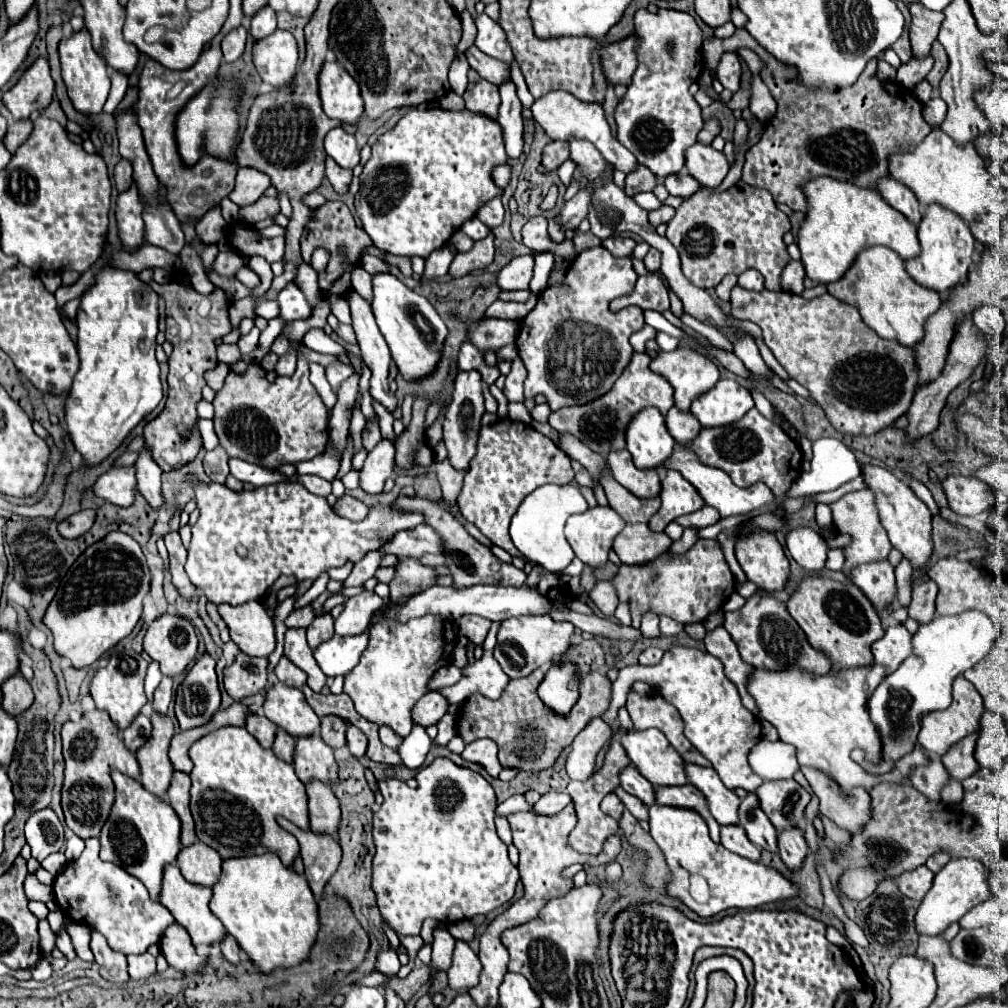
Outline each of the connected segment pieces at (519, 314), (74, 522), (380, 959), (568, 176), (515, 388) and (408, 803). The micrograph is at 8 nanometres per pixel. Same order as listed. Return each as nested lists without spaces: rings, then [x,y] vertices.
[[[531,295],[525,303],[505,303],[505,301],[495,301],[487,307],[483,317],[495,317],[495,319],[523,319],[533,307],[535,307],[537,295]]]
[[[93,509],[79,511],[79,513],[67,517],[65,521],[59,523],[59,533],[65,539],[77,539],[79,535],[83,535],[83,533],[87,533],[91,529],[93,521],[95,521],[95,511]]]
[[[387,949],[387,951],[379,951],[377,955],[377,961],[375,961],[375,971],[379,971],[381,975],[385,975],[387,979],[395,977],[397,971],[399,971],[401,963],[399,963],[399,957],[393,949]]]
[[[570,158],[567,159],[565,163],[563,163],[563,165],[558,168],[558,176],[567,187],[570,185],[575,168],[575,163],[573,163]]]
[[[513,359],[511,363],[511,373],[505,379],[505,395],[509,401],[523,401],[523,381],[527,377],[527,369],[521,363],[521,359]]]
[[[439,757],[429,767],[417,771],[417,783],[419,787],[411,789],[405,781],[379,781],[383,805],[373,817],[377,853],[373,857],[371,887],[377,895],[381,915],[389,921],[395,933],[401,935],[419,935],[421,923],[427,917],[451,925],[473,915],[487,915],[515,895],[515,885],[519,881],[517,866],[507,857],[507,845],[501,843],[495,831],[497,799],[493,787],[481,775]]]

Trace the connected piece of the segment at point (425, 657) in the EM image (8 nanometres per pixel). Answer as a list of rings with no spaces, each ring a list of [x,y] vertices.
[[[425,615],[419,619],[409,619],[405,623],[397,623],[391,619],[373,619],[369,629],[369,643],[361,655],[359,665],[345,676],[343,692],[347,693],[355,705],[355,711],[371,723],[387,725],[401,737],[407,737],[411,723],[411,707],[429,693],[429,679],[439,667],[451,663],[451,651],[457,645],[457,629],[455,623],[445,623],[445,619],[437,619],[435,615]]]

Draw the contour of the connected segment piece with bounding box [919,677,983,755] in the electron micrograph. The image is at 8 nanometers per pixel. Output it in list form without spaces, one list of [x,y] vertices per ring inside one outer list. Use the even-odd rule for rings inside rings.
[[[959,677],[953,683],[953,703],[949,709],[945,711],[937,711],[931,715],[925,715],[921,721],[921,733],[919,733],[919,745],[927,751],[933,751],[937,755],[943,755],[949,747],[953,747],[957,741],[961,741],[963,737],[967,737],[969,733],[977,733],[979,731],[979,719],[983,713],[983,699],[977,693],[977,689],[965,679]]]

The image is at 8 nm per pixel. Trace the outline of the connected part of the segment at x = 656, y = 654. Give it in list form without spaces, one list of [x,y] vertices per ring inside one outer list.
[[[649,647],[649,649],[645,649],[645,651],[639,655],[639,663],[641,663],[641,665],[657,665],[657,663],[661,661],[661,657],[663,657],[663,651],[661,651],[661,649]]]

